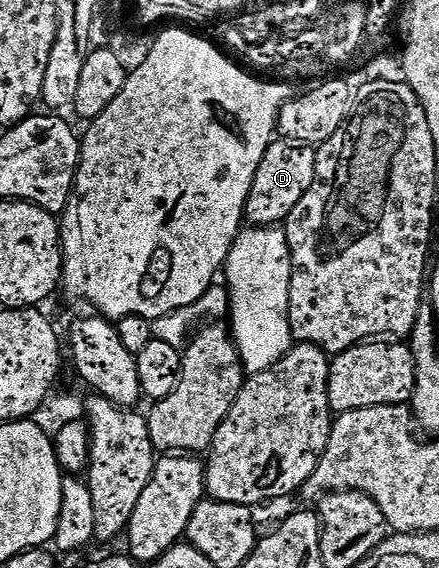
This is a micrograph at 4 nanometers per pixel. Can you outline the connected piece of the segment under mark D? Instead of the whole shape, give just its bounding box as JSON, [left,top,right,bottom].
[245,137,317,226]

